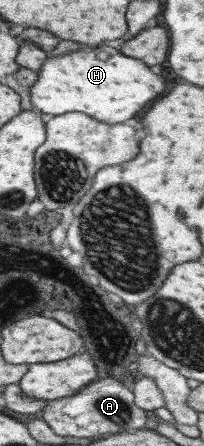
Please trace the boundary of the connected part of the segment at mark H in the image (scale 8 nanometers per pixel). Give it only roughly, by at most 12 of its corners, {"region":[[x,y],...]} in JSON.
{"region":[[98,46],[46,58],[44,114],[132,118],[164,92],[142,62]]}

